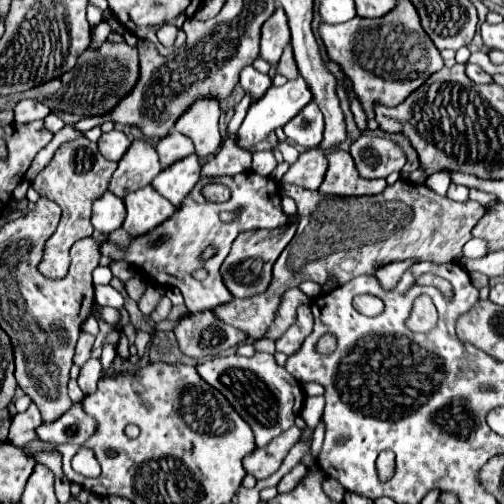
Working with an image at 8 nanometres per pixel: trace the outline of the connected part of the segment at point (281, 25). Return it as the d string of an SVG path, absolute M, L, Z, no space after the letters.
M276 8L276 12L266 20L262 26L262 42L260 42L260 56L268 60L270 64L278 64L282 50L290 44L290 28L288 18L282 8Z

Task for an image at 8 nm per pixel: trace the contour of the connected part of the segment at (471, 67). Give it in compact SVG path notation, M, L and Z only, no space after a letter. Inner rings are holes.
M466 64L466 76L472 80L472 82L478 82L478 84L488 84L492 82L490 74L486 74L478 64Z

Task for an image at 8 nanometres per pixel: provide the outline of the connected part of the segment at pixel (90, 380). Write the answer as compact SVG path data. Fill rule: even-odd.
M90 358L80 368L80 378L78 380L80 380L80 388L82 388L84 396L96 392L96 384L100 380L100 370L102 370L102 366L100 366L100 360L98 358Z

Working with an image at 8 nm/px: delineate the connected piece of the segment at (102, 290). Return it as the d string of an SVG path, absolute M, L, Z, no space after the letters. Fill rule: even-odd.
M94 286L94 300L98 306L110 306L110 308L122 308L124 300L120 298L120 292L112 286Z

